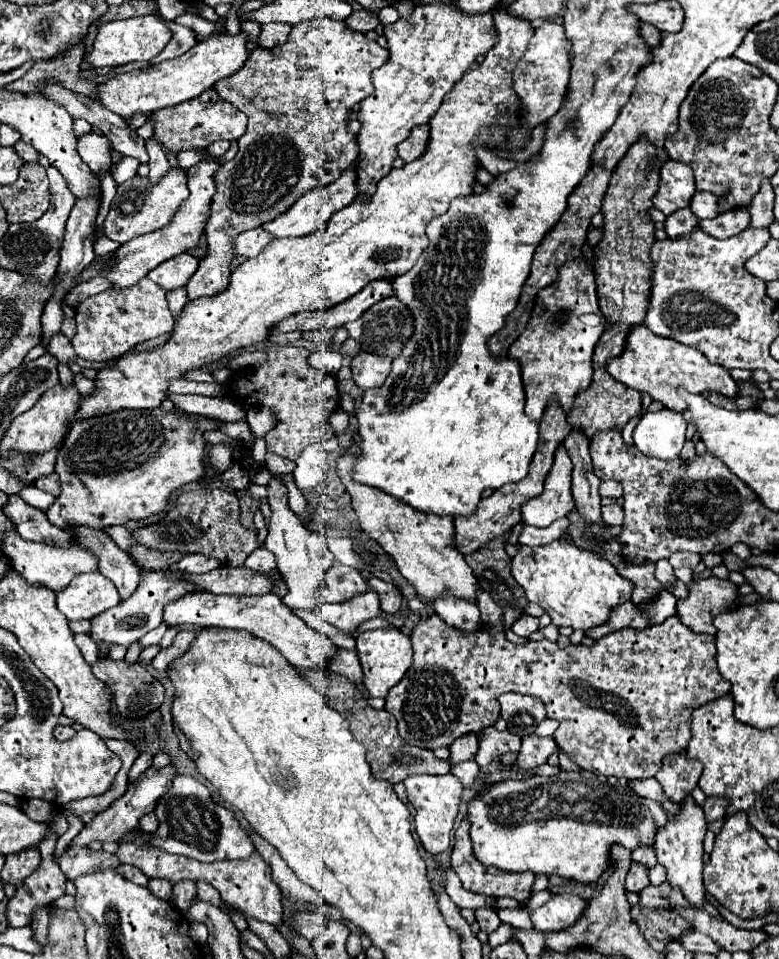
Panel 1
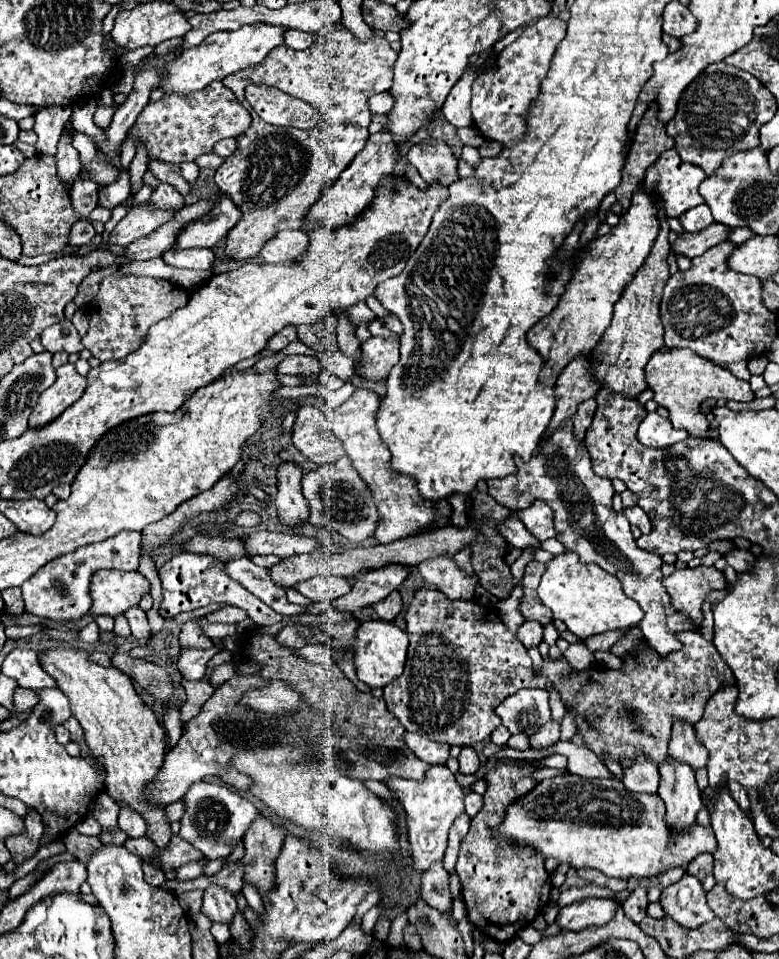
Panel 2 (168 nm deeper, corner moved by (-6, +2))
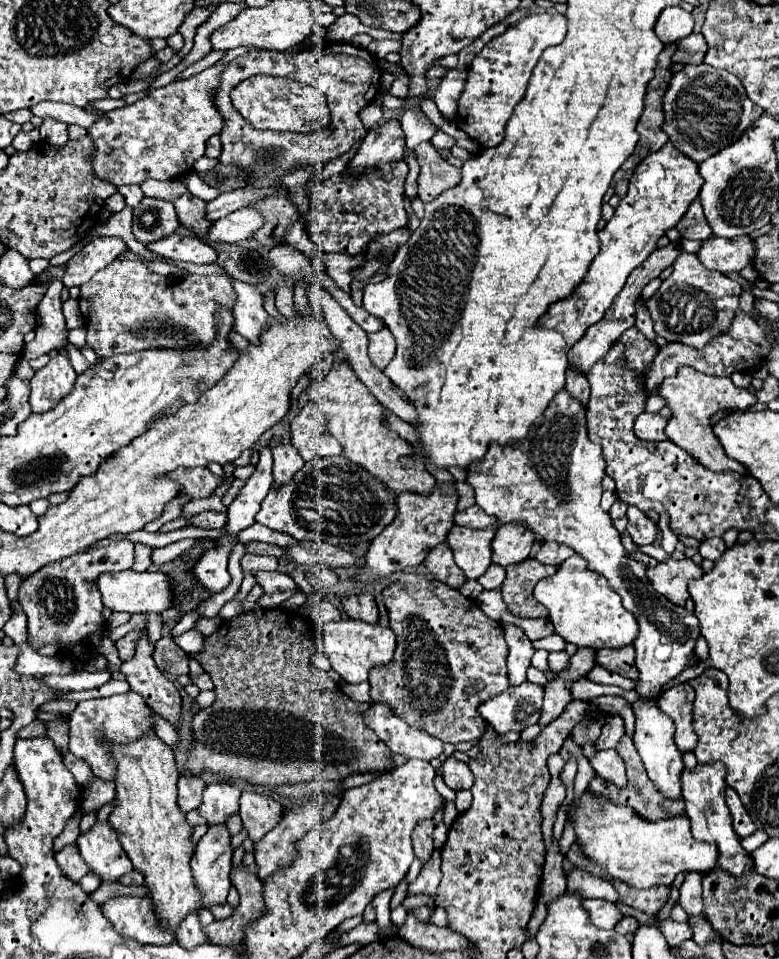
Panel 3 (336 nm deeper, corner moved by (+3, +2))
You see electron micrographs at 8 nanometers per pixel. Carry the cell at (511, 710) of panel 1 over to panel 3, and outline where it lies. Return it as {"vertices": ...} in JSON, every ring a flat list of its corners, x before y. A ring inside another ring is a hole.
{"vertices":[[526,681,522,685,508,687,504,693,482,703,478,711,484,717,484,721,488,721,498,733,520,733,524,727,538,723,542,695,544,689,540,685]]}

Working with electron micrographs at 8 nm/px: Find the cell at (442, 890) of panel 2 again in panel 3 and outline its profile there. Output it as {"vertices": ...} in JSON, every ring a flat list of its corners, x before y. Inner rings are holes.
{"vertices":[[428,819,428,821,420,821,414,827,414,833,412,833,414,853,422,861,422,865,426,865,430,861,430,855,432,855,432,849,434,849,434,845,432,845,432,831,434,831,434,821]]}

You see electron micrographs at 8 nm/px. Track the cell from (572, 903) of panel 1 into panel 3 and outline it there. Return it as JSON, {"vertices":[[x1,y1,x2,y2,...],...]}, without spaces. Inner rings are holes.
{"vertices":[[584,899,584,909,590,913,592,923,598,929,606,929,606,931,612,931,618,925,618,921,624,917,616,903,604,899]]}

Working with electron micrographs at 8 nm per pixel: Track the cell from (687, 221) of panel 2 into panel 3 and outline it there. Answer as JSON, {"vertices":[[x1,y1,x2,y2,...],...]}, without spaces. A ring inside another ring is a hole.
{"vertices":[[692,201,690,209,686,211,686,215,682,217,680,225,676,227,680,231,680,235,684,239,708,239,712,235,712,229,706,225,706,219,704,219,704,213,702,213,702,205,700,201]]}

